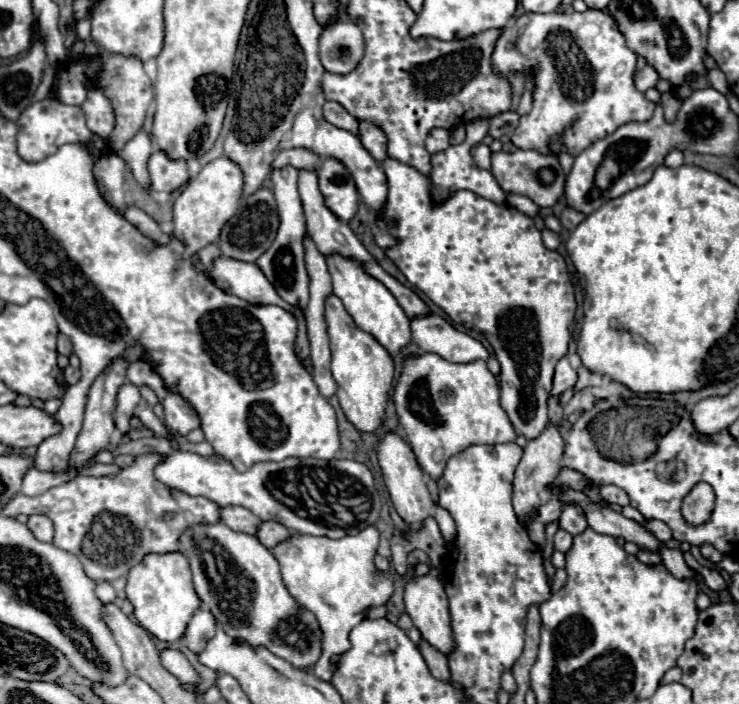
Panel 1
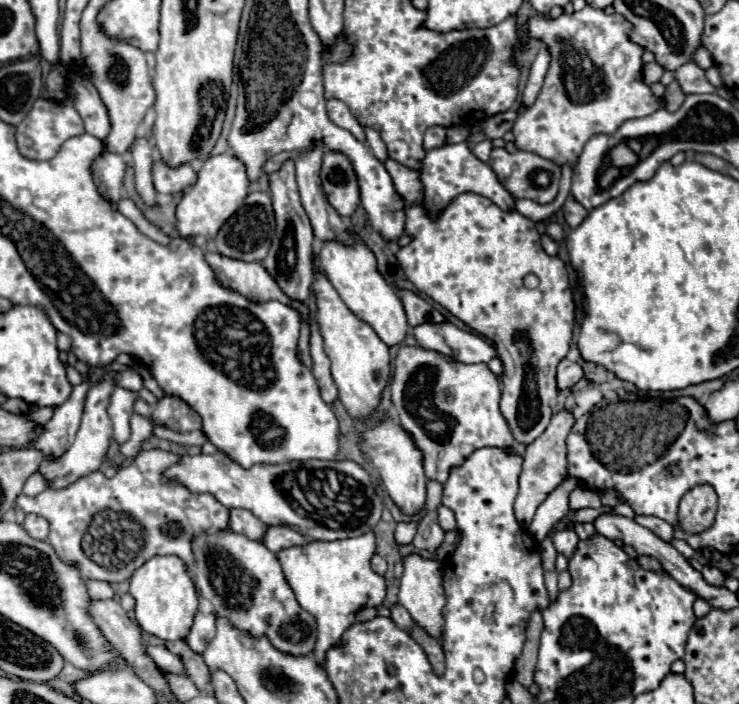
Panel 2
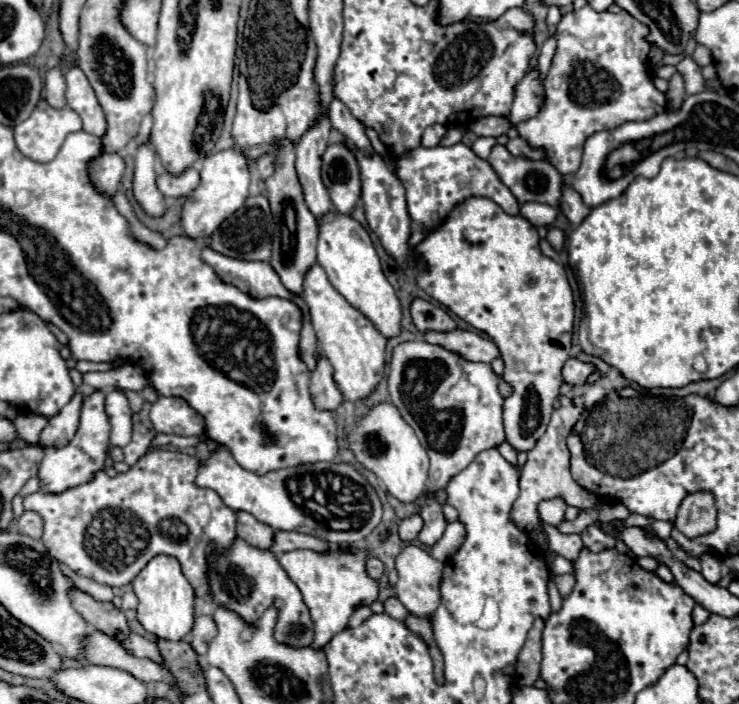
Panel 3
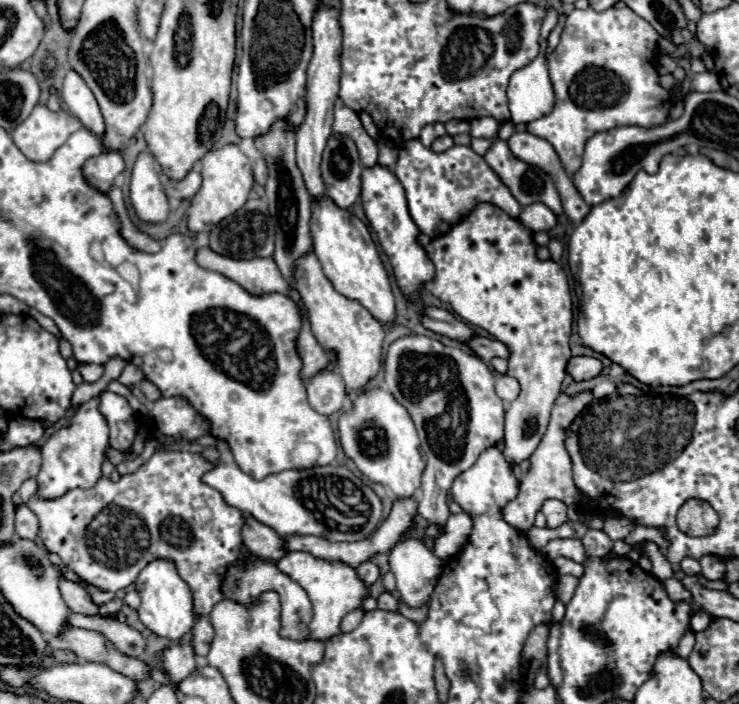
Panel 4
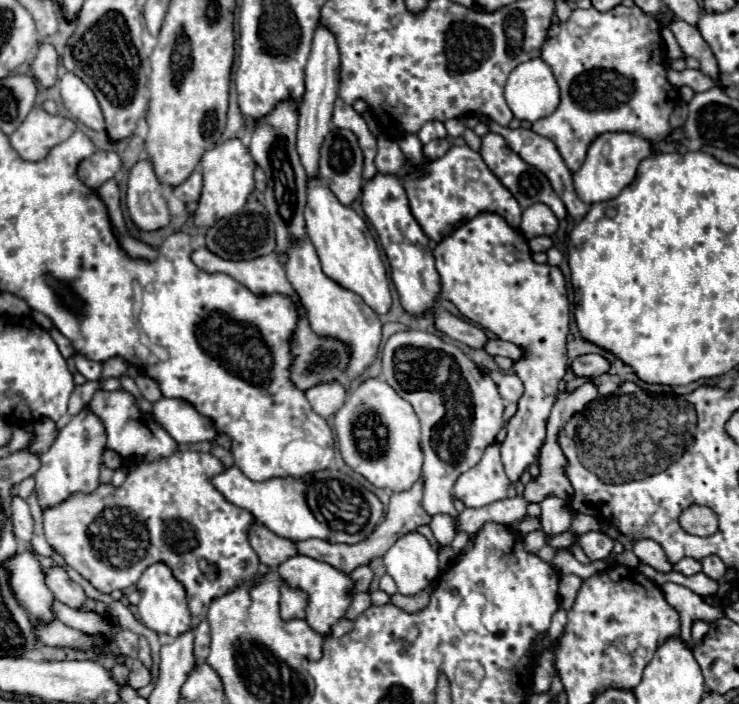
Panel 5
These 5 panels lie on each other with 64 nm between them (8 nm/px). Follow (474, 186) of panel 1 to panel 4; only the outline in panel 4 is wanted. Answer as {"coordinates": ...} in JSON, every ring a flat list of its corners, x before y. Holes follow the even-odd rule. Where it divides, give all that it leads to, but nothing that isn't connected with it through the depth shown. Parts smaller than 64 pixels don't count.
{"coordinates":[[412,138,400,144,400,156,394,174,406,190,410,216,414,218,420,232,428,238,438,238,446,234,452,226,464,220,480,202,498,206,510,218,518,218,522,210,518,200,510,194,510,190,502,184,502,180,494,174,486,160,478,156,470,146,452,146,448,152,436,154,430,148,422,146,418,138]]}

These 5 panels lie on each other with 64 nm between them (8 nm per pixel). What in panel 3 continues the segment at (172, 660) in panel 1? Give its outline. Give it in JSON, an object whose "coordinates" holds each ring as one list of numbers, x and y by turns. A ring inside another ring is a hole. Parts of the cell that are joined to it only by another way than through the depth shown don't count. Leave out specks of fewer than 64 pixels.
{"coordinates":[[128,632,128,634,118,634,116,640,124,646,124,650,136,658,150,658,154,662,162,662,160,658,160,652,158,652,158,646,134,632]]}

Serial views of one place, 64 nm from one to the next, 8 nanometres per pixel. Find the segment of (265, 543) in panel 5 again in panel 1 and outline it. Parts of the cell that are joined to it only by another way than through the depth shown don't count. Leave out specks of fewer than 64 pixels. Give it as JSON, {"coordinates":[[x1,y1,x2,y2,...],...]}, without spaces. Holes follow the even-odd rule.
{"coordinates":[[226,506,222,508,222,522,228,524,232,530,256,536,262,520,258,516,254,516,248,508,242,506]]}

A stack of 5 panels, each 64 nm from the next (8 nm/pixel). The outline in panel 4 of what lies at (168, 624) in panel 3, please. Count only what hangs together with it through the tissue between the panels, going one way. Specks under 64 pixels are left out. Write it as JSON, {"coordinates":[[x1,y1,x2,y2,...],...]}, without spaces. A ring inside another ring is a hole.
{"coordinates":[[154,560,152,564,148,564,140,572,134,586,142,598,142,604,138,606,140,620,150,632,164,636,168,640,182,640,192,630,192,626,194,626,192,594,190,594,188,584,184,584,184,580,180,580,176,566,170,560]]}

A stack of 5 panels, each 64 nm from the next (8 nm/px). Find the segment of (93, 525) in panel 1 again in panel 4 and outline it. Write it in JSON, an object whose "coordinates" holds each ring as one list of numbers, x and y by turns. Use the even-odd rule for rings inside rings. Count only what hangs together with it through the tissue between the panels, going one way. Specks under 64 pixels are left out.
{"coordinates":[[156,450,146,464,142,464,134,474,122,476,120,482,100,478,94,488,76,488,56,500,42,500,38,496,32,496,28,506,42,522,42,540,46,548,50,552,56,552,62,562,88,584,106,592,118,592,134,584,146,564,156,558,164,558,174,562,180,578,190,586,194,614,208,616,212,606,224,598,222,580,228,566,240,566,250,558,250,550,242,542,244,514,238,508,228,506,218,490,202,482,202,476,212,468,214,464,208,462,202,454],[104,508,106,516,96,516]]}

